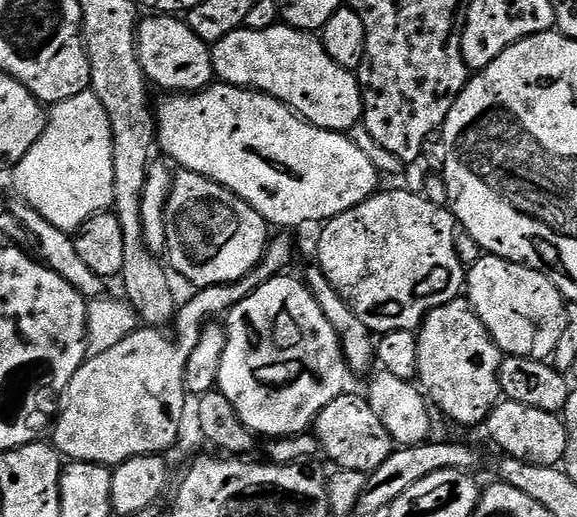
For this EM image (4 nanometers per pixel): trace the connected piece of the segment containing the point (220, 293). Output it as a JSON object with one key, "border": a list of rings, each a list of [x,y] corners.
{"border":[[[286,231],[279,237],[271,236],[262,261],[247,277],[227,285],[208,285],[197,290],[198,293],[186,306],[177,310],[172,322],[172,330],[178,338],[173,341],[162,327],[138,327],[124,340],[95,358],[87,357],[82,366],[72,375],[65,393],[62,395],[57,418],[52,426],[52,444],[63,458],[70,461],[87,461],[97,465],[113,467],[140,455],[165,454],[178,441],[178,432],[182,429],[182,416],[186,413],[186,364],[188,355],[196,347],[198,335],[204,324],[214,316],[225,314],[234,309],[253,289],[258,289],[266,281],[285,274],[294,257],[294,241]]]}

